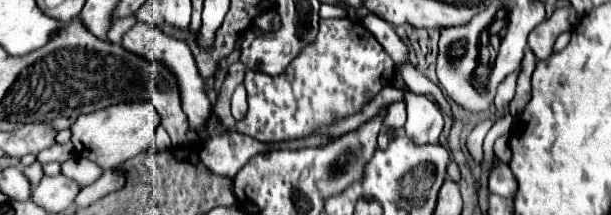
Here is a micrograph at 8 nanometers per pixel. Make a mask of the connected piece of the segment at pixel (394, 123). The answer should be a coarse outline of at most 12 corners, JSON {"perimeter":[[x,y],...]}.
{"perimeter":[[405,103],[387,107],[385,129],[401,131],[405,125]]}

